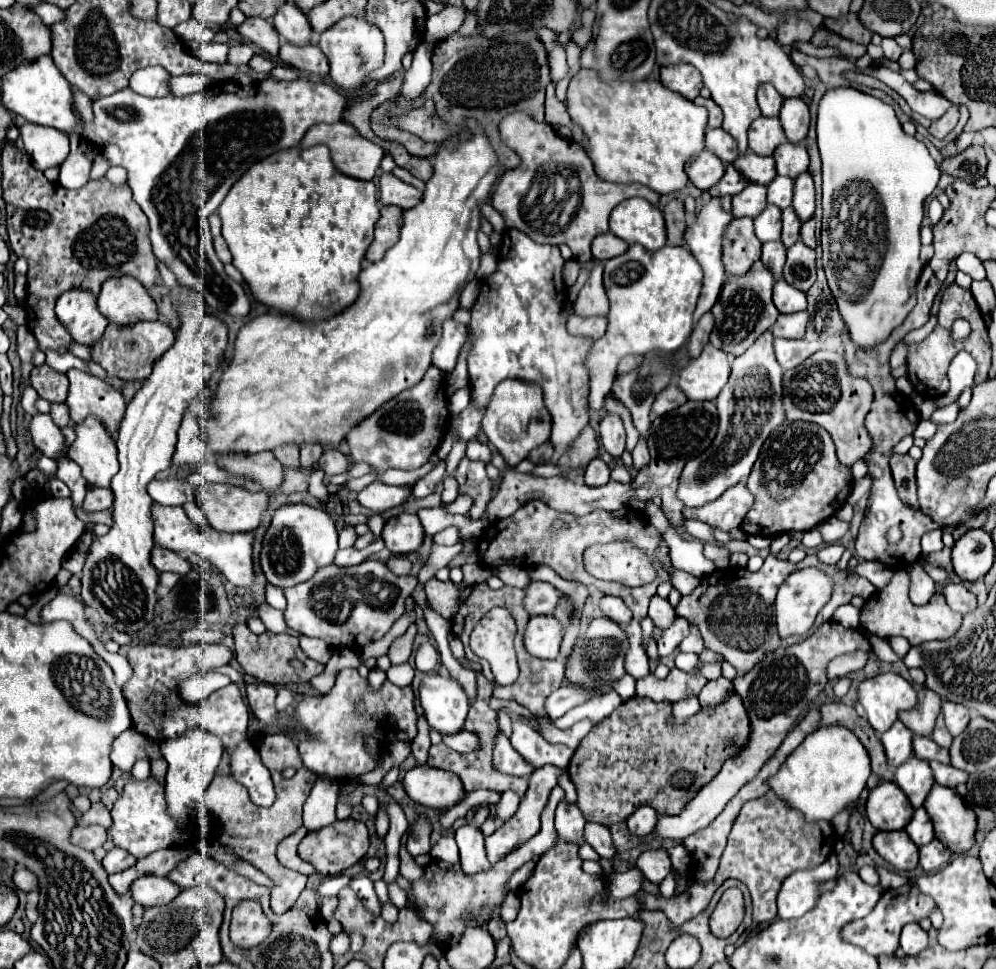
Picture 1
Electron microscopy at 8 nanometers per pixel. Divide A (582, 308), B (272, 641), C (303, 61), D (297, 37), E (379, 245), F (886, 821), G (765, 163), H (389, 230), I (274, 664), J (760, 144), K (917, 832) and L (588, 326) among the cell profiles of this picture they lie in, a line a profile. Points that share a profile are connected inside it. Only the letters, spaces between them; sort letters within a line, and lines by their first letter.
A
B I
C
D
E H
F
G
J
K
L

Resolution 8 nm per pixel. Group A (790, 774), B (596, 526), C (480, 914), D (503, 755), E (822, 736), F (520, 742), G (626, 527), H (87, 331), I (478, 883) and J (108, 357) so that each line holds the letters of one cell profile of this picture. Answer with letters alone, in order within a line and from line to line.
A E
B G
C I
D
F
H
J

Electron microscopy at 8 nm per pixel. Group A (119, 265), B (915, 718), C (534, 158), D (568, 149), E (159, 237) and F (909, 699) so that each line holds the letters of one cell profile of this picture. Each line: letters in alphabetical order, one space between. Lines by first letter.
A
B
C D
E
F

